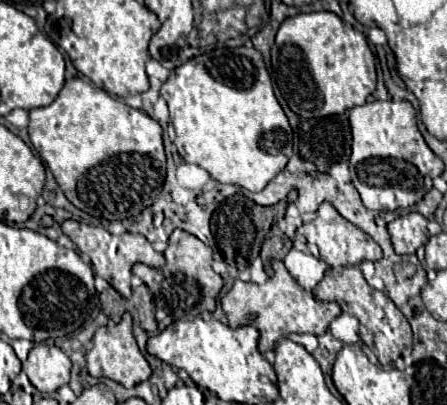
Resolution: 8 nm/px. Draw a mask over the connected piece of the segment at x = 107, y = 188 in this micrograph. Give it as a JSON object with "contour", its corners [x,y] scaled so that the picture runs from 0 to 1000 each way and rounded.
{"contour":[[[192,193],[148,198],[125,247],[98,267],[67,272],[67,351],[94,400],[121,430],[143,484],[183,523],[233,543],[277,543],[309,533],[358,479],[371,435],[371,385],[362,360],[362,316],[331,281],[282,262],[233,222],[210,217]]]}

